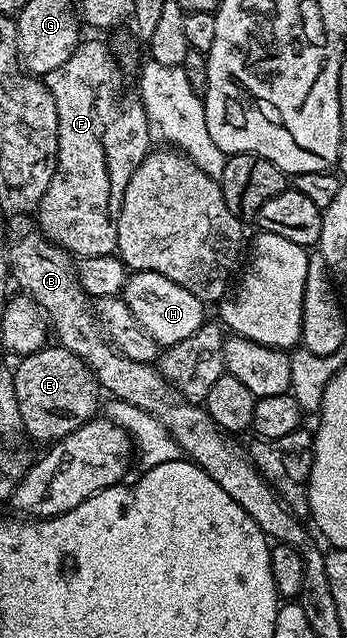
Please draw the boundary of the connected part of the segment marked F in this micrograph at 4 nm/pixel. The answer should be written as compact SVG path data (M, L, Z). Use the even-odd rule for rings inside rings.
M85 39L74 50L74 54L70 54L70 58L66 58L66 62L62 62L62 66L58 66L58 70L50 70L50 74L46 78L46 83L50 94L54 98L54 106L58 106L58 154L56 155L56 169L54 170L54 178L50 178L50 186L46 190L46 194L42 198L38 209L38 228L43 232L49 240L55 242L65 252L76 258L86 256L110 256L116 252L116 239L118 238L118 218L120 217L120 203L126 194L126 186L130 182L130 178L134 174L134 170L138 170L138 166L143 162L144 157L150 151L148 145L148 132L150 136L150 125L146 118L146 110L139 99L124 101L124 76L122 65L116 59L113 49L108 48L100 40Z

